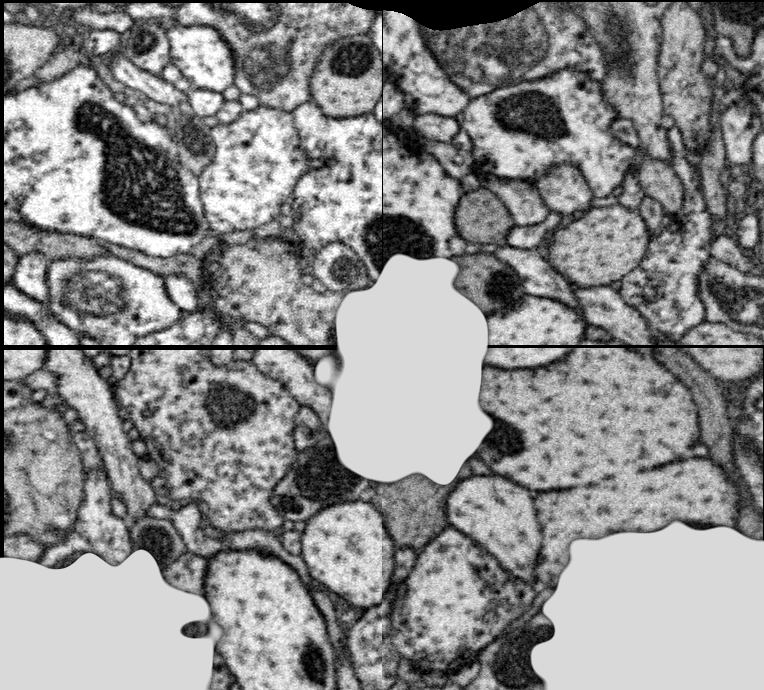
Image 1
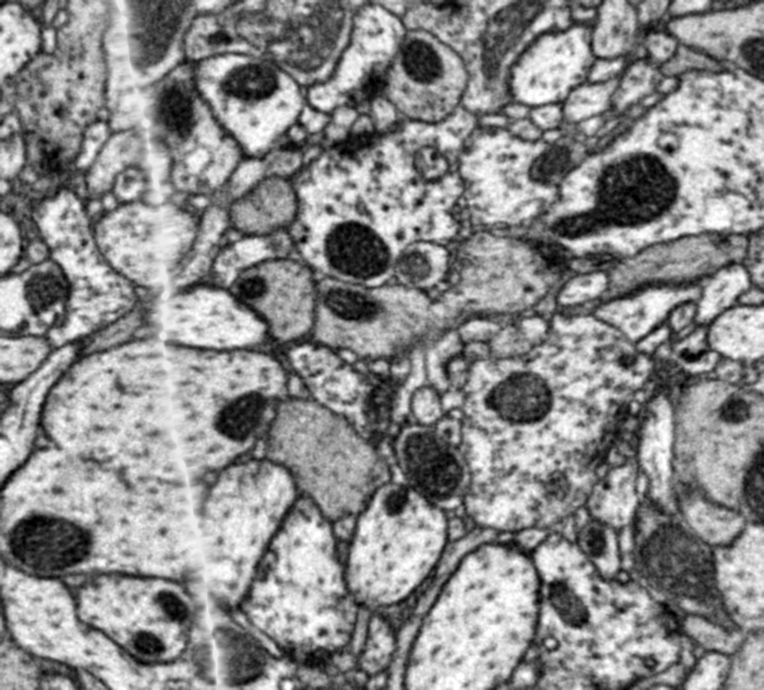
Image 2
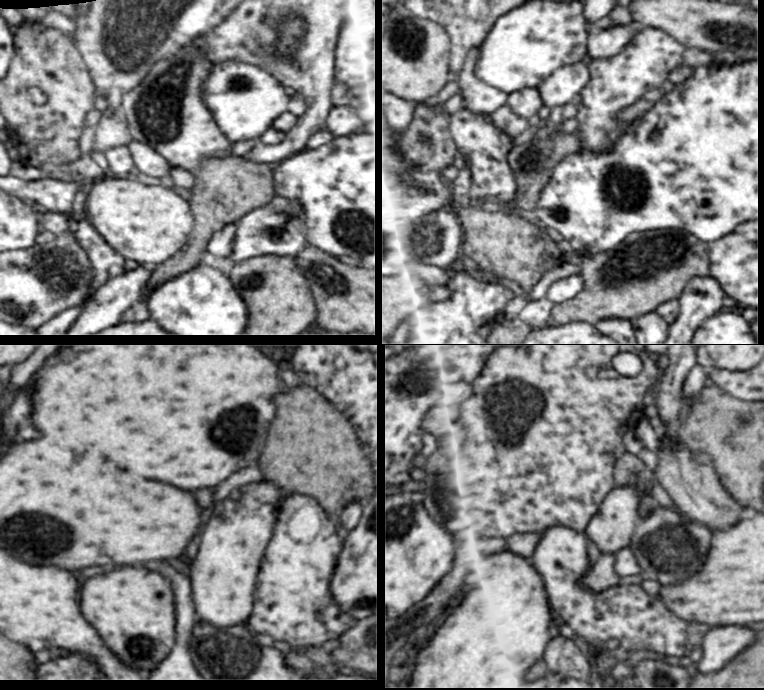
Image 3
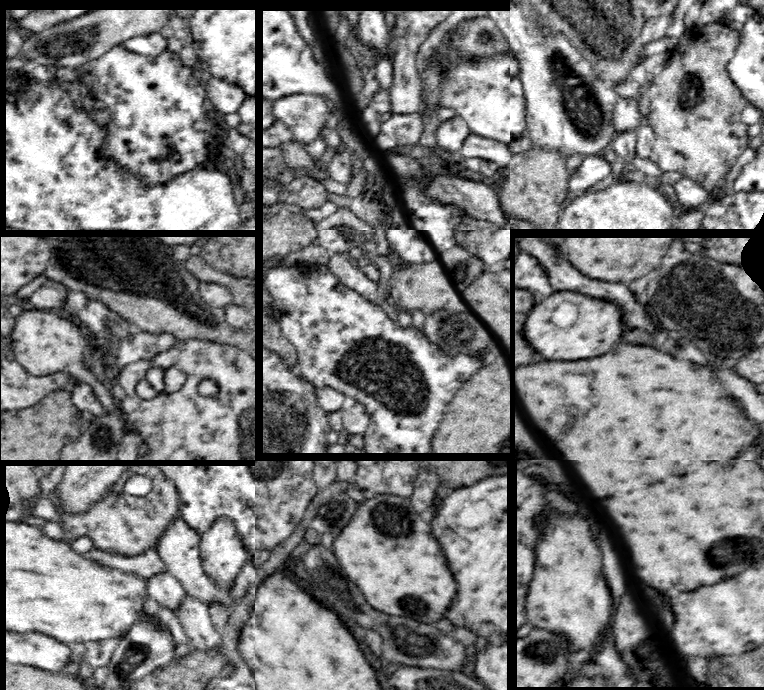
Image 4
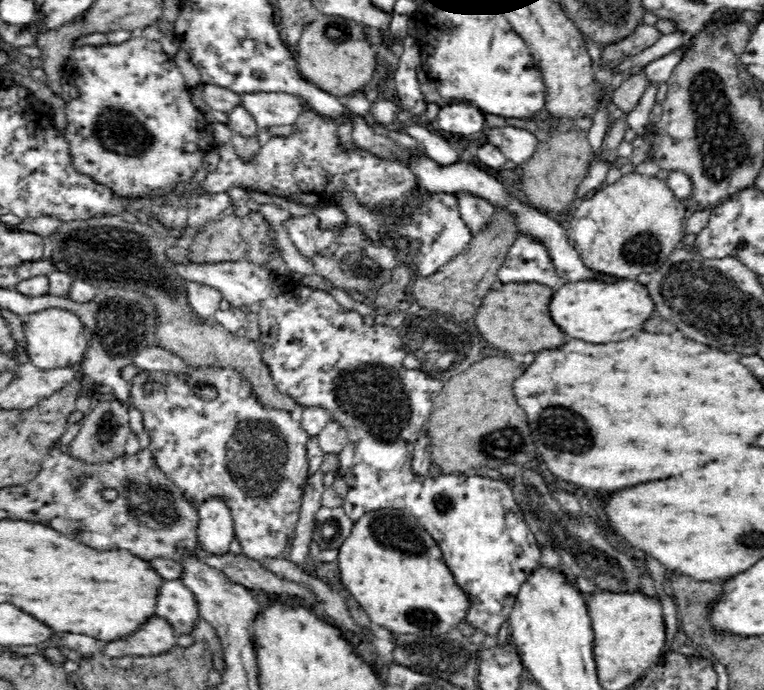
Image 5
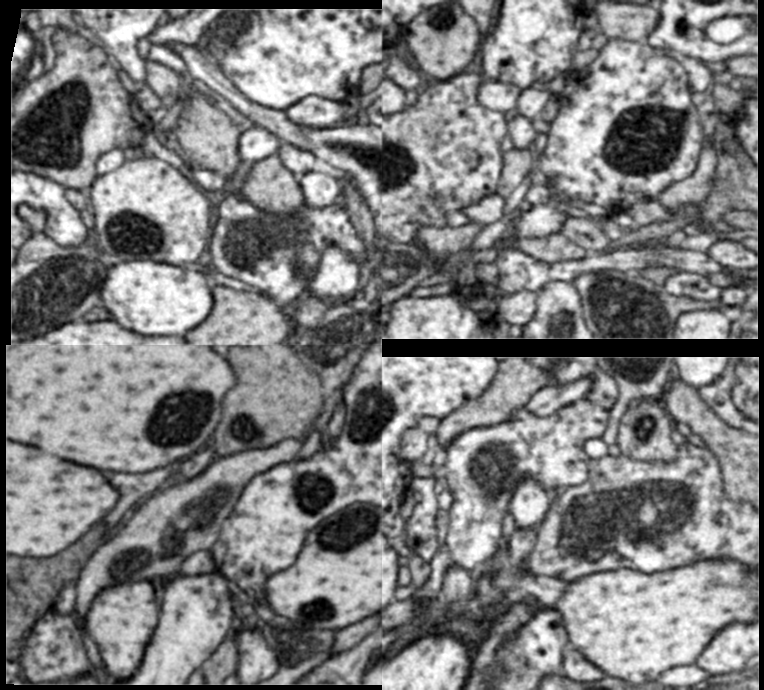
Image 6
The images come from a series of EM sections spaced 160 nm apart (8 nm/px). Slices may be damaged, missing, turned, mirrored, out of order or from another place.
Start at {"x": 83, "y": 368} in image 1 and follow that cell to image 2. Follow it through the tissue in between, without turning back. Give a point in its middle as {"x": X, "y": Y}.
{"x": 615, "y": 500}

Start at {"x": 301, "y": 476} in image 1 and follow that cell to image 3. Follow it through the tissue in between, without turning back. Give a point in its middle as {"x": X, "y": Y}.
{"x": 450, "y": 493}

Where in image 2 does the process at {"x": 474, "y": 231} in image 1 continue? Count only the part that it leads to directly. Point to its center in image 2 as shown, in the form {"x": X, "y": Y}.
{"x": 272, "y": 205}

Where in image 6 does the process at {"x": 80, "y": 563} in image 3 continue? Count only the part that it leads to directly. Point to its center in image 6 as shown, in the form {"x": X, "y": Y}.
{"x": 24, "y": 501}

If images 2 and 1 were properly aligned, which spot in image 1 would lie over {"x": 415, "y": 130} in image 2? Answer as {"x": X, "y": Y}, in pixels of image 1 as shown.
{"x": 351, "y": 121}

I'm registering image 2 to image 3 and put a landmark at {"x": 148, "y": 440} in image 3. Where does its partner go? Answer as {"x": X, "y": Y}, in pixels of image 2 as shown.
{"x": 141, "y": 444}

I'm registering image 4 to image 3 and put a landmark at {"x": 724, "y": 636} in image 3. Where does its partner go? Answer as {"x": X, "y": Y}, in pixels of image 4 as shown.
{"x": 50, "y": 650}

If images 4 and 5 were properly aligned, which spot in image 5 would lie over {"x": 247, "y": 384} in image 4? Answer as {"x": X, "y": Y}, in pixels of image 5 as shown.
{"x": 236, "y": 392}

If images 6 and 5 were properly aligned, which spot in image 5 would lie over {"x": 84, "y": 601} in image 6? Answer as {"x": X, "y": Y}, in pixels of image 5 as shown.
{"x": 664, "y": 622}

